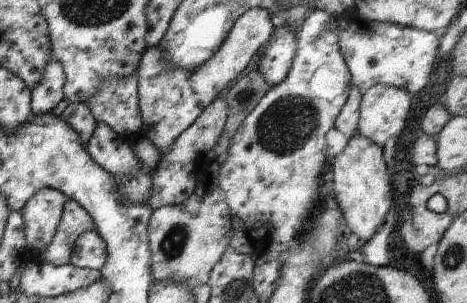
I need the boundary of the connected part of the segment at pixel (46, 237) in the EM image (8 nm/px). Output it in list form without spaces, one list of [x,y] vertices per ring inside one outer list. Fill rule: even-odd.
[[[44,188],[37,191],[26,202],[26,205],[21,209],[21,214],[24,220],[25,238],[29,250],[39,251],[42,255],[52,243],[67,199],[67,195],[57,189]]]

